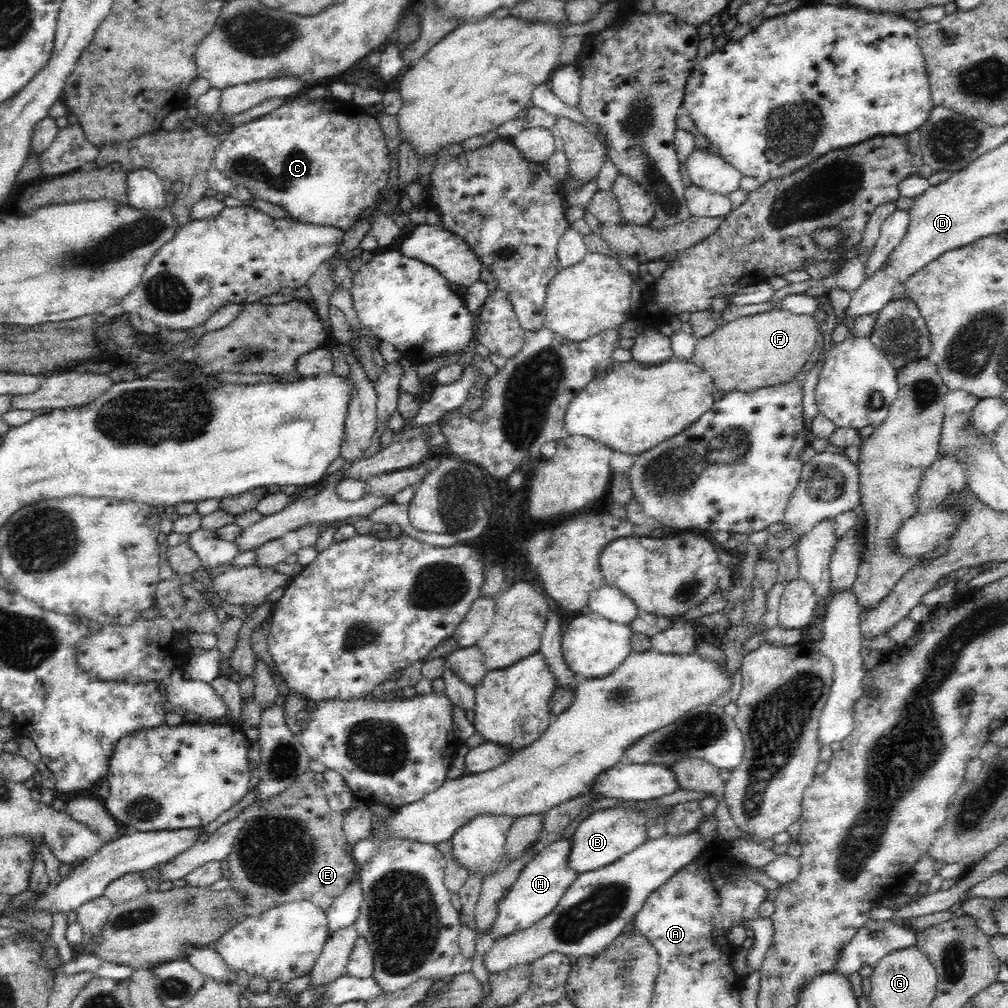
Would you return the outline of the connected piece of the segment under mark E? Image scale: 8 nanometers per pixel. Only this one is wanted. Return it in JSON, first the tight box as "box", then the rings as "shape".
{"box":[226,769,360,912],"shape":[[[307,769],[304,771],[294,782],[287,786],[280,794],[273,796],[271,799],[266,800],[263,806],[258,810],[258,814],[254,817],[246,828],[243,829],[240,834],[238,834],[234,846],[232,847],[231,853],[227,856],[226,862],[228,862],[228,868],[230,871],[229,876],[229,888],[233,888],[238,892],[242,893],[242,896],[247,896],[247,904],[253,912],[264,912],[264,910],[270,910],[274,906],[280,906],[282,904],[288,904],[289,902],[300,902],[303,900],[308,900],[308,902],[313,902],[316,906],[320,907],[320,910],[327,912],[328,908],[332,906],[334,899],[340,896],[344,892],[344,889],[351,883],[357,880],[358,870],[360,866],[355,864],[353,860],[352,852],[350,847],[345,846],[347,839],[345,833],[343,832],[343,821],[344,817],[341,813],[334,812],[327,801],[325,792],[323,791],[323,783],[319,775]]]}

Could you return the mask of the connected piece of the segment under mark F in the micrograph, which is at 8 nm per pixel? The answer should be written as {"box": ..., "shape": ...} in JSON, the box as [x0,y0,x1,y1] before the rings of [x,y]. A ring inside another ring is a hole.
{"box":[692,309,820,400],"shape":[[[784,309],[743,316],[721,324],[710,336],[698,340],[692,362],[710,373],[717,392],[716,400],[730,391],[752,391],[781,385],[794,378],[812,356],[820,324],[813,317]]]}

